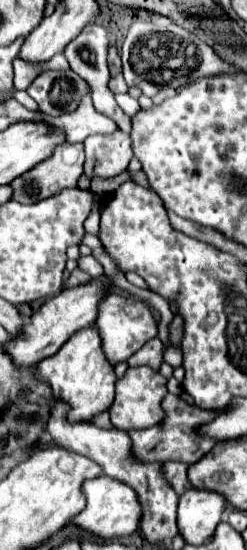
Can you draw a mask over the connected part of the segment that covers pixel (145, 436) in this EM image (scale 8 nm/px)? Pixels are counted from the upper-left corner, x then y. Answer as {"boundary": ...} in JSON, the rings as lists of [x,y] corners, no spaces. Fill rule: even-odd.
{"boundary":[[[168,394],[162,402],[162,408],[166,412],[166,418],[152,426],[152,428],[146,428],[146,430],[132,430],[130,432],[130,438],[134,442],[134,454],[136,458],[140,460],[158,460],[158,462],[168,462],[168,460],[178,460],[178,462],[188,462],[188,464],[194,464],[198,462],[204,454],[208,454],[216,440],[214,438],[208,438],[208,436],[202,436],[198,430],[200,426],[212,422],[220,412],[216,410],[200,410],[198,406],[192,406],[192,404],[186,404],[180,396],[176,394]]]}

